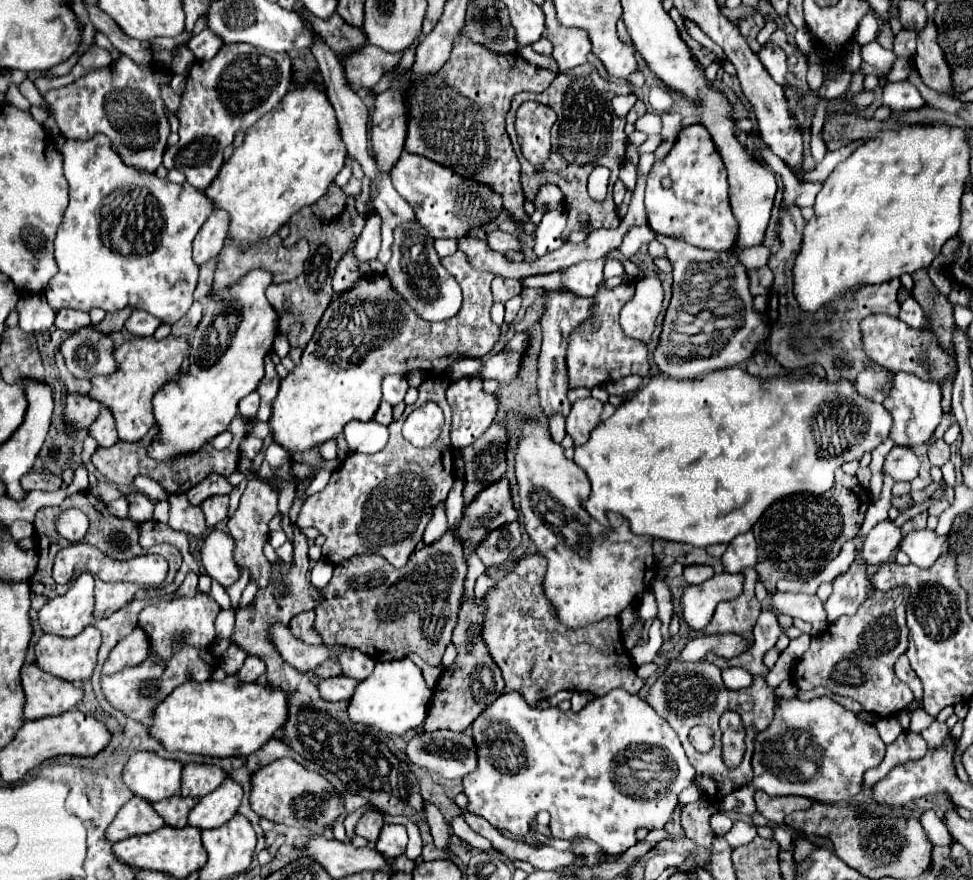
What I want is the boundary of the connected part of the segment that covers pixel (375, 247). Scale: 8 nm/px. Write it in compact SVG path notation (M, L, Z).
M370 215L366 219L366 227L358 237L356 245L356 257L358 261L370 261L378 255L380 251L380 227L382 227L382 217L380 215Z

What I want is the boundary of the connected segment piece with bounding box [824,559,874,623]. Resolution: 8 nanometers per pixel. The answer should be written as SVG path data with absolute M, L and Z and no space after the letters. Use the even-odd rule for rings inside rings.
M854 561L850 563L848 571L840 573L832 583L832 595L824 603L828 621L832 623L840 615L854 615L858 607L868 599L868 595L874 591L874 585L870 583L868 565L866 561Z

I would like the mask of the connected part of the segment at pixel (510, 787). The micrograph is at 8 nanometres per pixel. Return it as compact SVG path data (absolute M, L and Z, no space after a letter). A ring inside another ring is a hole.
M612 689L608 695L590 701L578 713L564 713L556 707L540 711L524 703L524 699L516 693L502 693L496 703L486 707L472 725L472 737L480 747L480 761L478 769L462 779L464 793L470 799L468 811L484 817L496 829L506 829L514 835L528 835L530 813L548 811L552 817L552 835L556 839L590 839L600 845L604 853L624 853L637 842L636 829L662 829L670 821L678 807L678 795L694 781L696 775L676 731L668 725L668 721L652 711L652 707L638 695L632 695L624 689ZM634 747L644 747L648 751L654 751L652 747L662 749L660 755L664 755L676 767L674 781L666 793L658 793L658 799L640 801L622 793L616 785L618 765L622 765L626 759L622 755L634 751ZM516 753L522 753L524 759L524 765L520 767L516 767Z

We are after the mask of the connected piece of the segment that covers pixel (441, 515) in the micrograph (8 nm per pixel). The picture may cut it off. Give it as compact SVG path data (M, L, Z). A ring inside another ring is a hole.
M438 505L438 507L434 509L434 517L432 517L432 521L428 523L428 527L426 527L426 531L424 531L424 543L430 545L430 543L438 541L438 539L446 533L446 529L448 529L448 525L446 525L444 505Z

